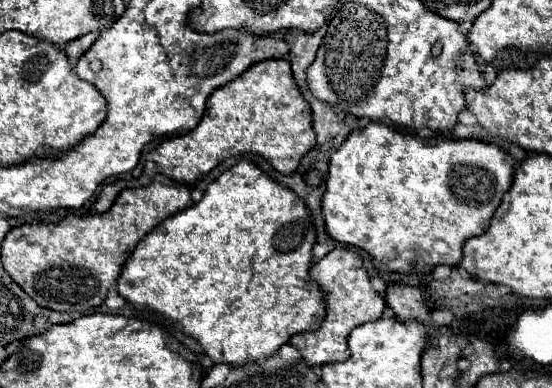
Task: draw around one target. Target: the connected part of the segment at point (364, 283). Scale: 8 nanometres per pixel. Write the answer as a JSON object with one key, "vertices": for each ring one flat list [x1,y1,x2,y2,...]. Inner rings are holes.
{"vertices":[[341,248,331,250,325,258,313,264,311,278,317,280,317,284,323,288,327,296,327,316,319,330,309,334,297,334,289,342,301,352,305,362,311,366,349,360,347,338,351,330,359,324,381,318,385,308,385,298,373,290,369,282,369,274,367,270,363,270,363,258,355,250,341,250]]}

